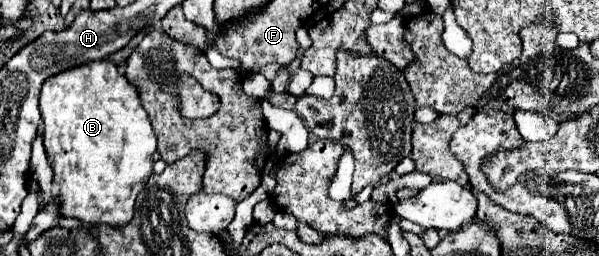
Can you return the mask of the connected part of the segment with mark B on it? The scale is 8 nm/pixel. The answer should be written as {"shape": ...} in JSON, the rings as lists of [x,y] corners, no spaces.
{"shape":[[[94,61],[80,69],[58,73],[42,85],[40,111],[44,119],[44,147],[54,169],[54,183],[60,185],[56,199],[60,201],[60,215],[78,219],[88,225],[124,227],[134,215],[136,195],[144,189],[152,175],[152,155],[156,151],[156,135],[148,121],[136,87],[118,73],[110,61]]]}

